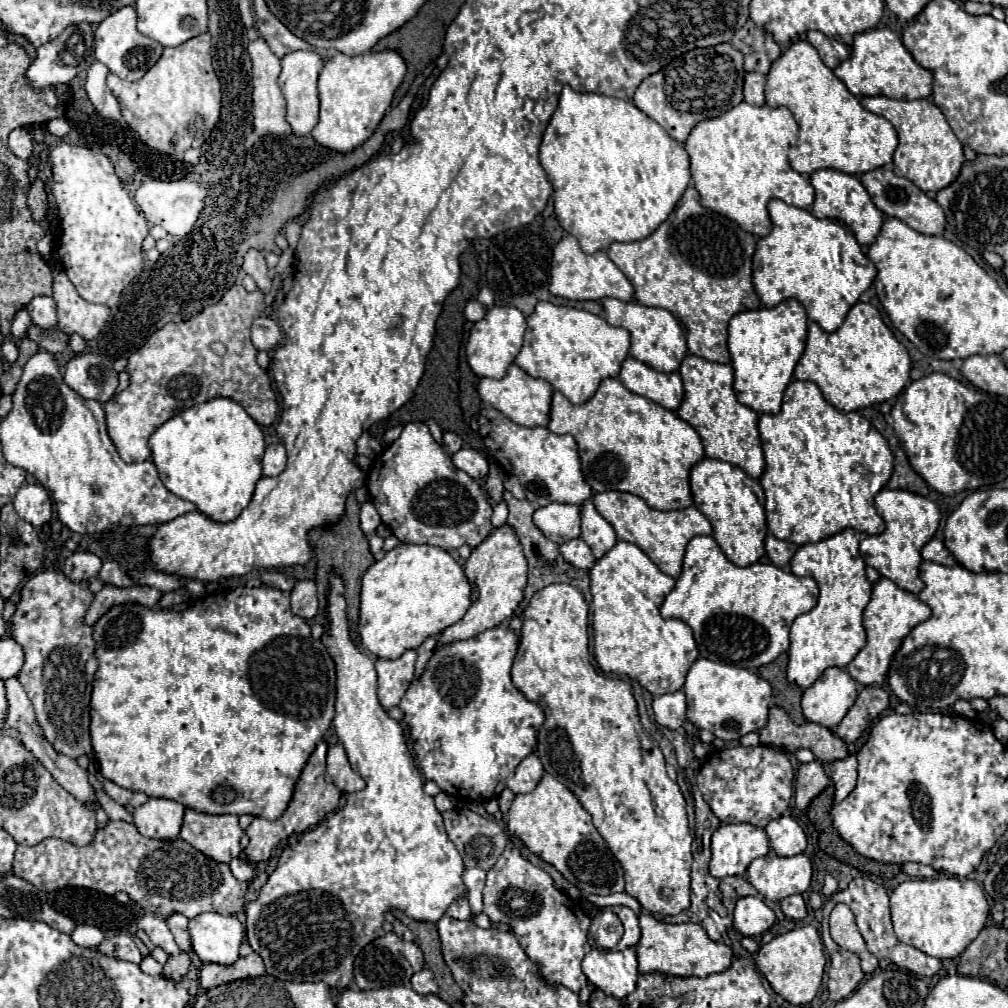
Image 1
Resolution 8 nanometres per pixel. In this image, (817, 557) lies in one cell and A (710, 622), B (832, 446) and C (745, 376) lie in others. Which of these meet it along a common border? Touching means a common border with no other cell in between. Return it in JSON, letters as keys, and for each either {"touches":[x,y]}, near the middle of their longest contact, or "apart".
{"A":{"touches":[806,611]},"B":{"touches":[833,534]},"C":"apart"}

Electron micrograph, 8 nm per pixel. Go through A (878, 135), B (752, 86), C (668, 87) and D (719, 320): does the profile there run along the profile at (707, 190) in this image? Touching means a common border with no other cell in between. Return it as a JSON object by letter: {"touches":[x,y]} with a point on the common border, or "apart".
{"A":{"touches":[795,136]},"B":{"touches":[752,103]},"C":{"touches":[710,117]},"D":{"touches":[721,214]}}

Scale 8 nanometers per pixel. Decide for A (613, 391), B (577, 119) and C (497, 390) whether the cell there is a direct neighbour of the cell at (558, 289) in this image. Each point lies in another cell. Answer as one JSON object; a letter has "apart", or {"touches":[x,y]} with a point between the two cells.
{"A":"apart","B":{"touches":[581,248]},"C":"apart"}

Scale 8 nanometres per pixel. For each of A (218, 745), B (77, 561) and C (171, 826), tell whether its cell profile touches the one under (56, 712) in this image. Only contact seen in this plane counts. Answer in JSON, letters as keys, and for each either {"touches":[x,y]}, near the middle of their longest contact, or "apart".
{"A":{"touches":[92,689]},"B":{"touches":[69,577]},"C":"apart"}

